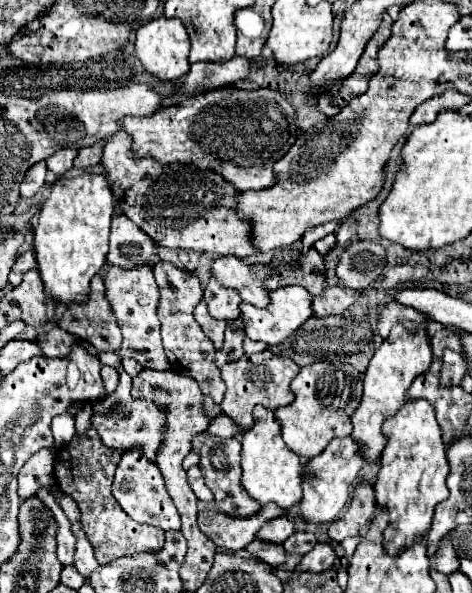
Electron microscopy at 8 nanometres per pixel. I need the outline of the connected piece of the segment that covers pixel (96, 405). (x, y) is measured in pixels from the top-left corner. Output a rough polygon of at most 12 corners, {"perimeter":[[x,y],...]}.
{"perimeter":[[125,370],[117,400],[93,402],[91,426],[113,450],[141,446],[155,462],[165,412],[131,398]]}

